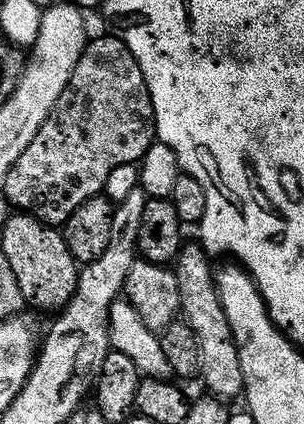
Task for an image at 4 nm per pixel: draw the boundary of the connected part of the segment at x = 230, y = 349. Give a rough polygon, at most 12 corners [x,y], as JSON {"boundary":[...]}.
{"boundary":[[199,241],[174,259],[180,314],[198,340],[199,381],[244,388],[236,341]]}

